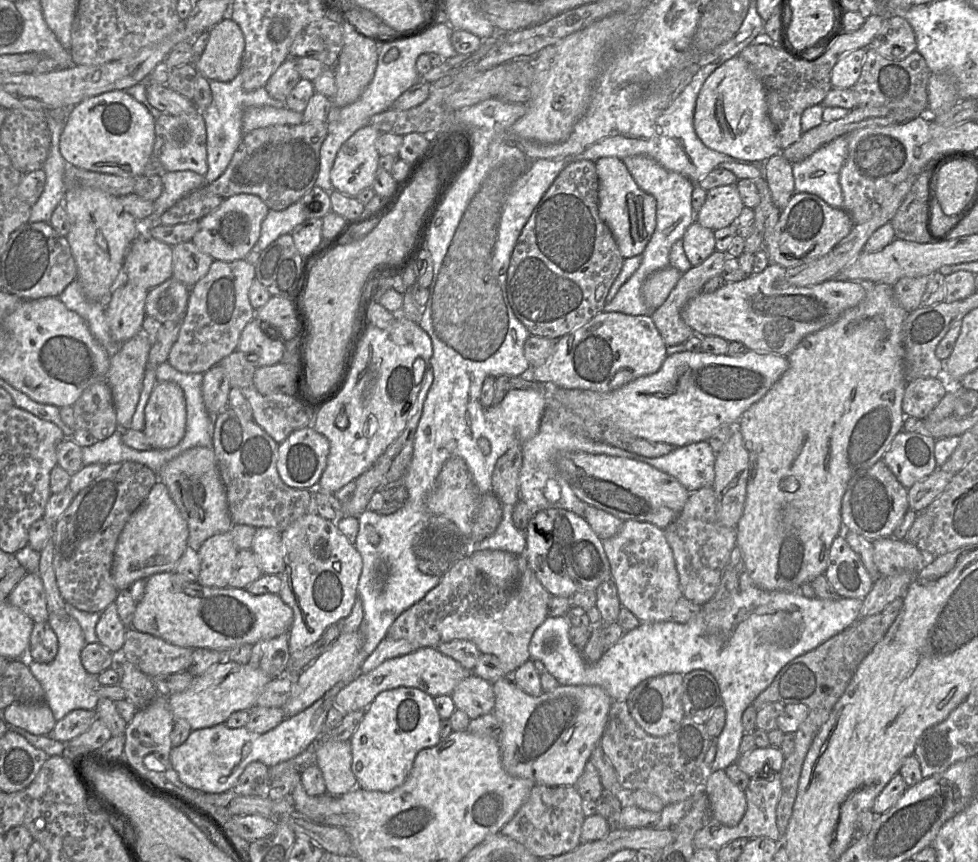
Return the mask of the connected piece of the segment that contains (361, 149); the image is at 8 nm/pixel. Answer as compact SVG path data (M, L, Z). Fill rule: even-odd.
M366 125L343 143L330 172L334 190L356 197L362 190L372 187L379 168L380 155L375 142L380 134Z

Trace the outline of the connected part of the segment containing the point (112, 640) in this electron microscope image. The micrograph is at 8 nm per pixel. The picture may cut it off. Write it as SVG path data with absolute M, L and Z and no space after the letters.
M112 602L101 612L96 624L97 642L109 652L119 655L124 645L126 630L118 616L116 604Z

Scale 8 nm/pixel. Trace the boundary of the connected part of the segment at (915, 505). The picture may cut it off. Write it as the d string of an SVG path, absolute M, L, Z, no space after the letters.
M937 469L908 489L909 508L923 512L946 488L955 474Z

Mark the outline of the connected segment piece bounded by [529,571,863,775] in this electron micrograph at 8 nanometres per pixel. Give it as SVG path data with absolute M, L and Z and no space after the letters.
M744 571L744 573L739 574L739 589L737 593L731 598L729 603L722 609L718 610L715 613L705 613L703 608L701 611L691 618L686 623L677 623L673 620L666 620L660 622L641 622L636 628L626 631L621 638L610 648L606 649L601 658L595 663L587 663L582 656L581 650L570 642L569 639L569 628L571 624L565 617L565 615L559 616L548 616L534 631L530 643L529 643L529 654L530 659L537 659L543 662L547 671L552 674L559 684L561 685L596 685L603 688L606 693L611 697L613 701L627 700L630 692L642 681L647 678L659 676L663 674L669 673L680 673L687 674L693 670L701 669L710 672L718 682L720 693L721 693L721 702L726 711L726 722L725 726L721 732L721 734L713 740L715 743L717 752L713 763L710 767L707 767L708 775L716 770L725 770L729 765L736 763L739 758L739 747L741 740L744 735L744 728L742 724L742 715L745 709L750 706L755 698L764 691L774 680L775 676L778 672L791 660L796 657L811 651L833 637L834 635L844 631L846 628L850 627L856 620L859 618L859 614L863 605L863 599L859 598L844 598L841 597L837 600L831 599L821 599L818 597L807 598L802 594L798 594L797 591L767 591L753 585L750 577Z

